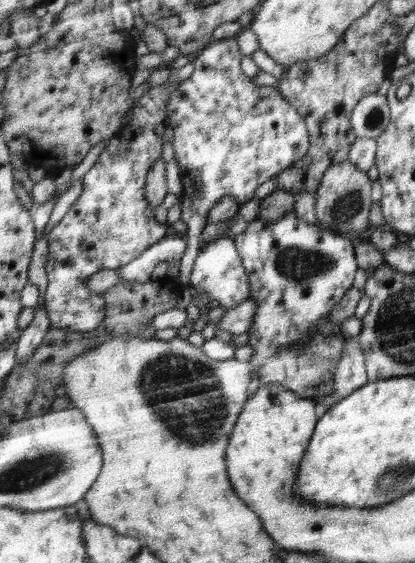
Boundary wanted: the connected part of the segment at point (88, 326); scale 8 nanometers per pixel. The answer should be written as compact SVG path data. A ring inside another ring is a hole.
M179 82L151 87L135 102L131 120L109 139L99 158L81 178L81 196L46 236L49 285L45 288L45 308L53 329L79 332L96 329L105 319L106 303L102 294L90 290L89 280L99 272L129 264L170 233L169 224L156 220L153 207L145 199L144 188L149 169L162 154L163 140L156 128L166 122L167 99Z

